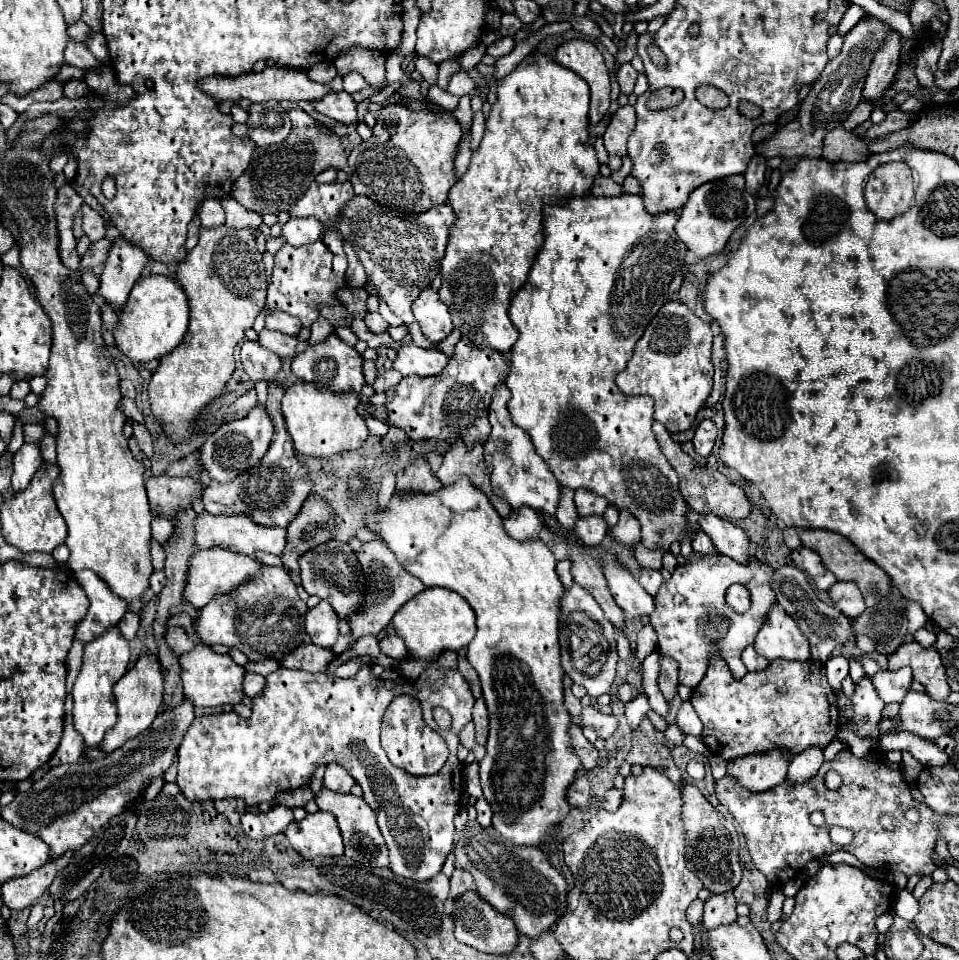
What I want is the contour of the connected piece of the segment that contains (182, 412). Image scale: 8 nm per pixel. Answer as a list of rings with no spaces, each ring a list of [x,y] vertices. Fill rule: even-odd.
[[[202,227],[198,245],[178,263],[176,279],[188,295],[190,325],[184,341],[160,359],[148,385],[152,413],[172,443],[188,439],[196,431],[200,413],[226,393],[226,383],[234,373],[234,347],[264,309],[268,287],[262,253],[256,249],[252,227]]]

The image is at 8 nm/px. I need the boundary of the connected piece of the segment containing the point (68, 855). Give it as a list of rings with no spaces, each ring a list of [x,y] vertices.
[[[68,849],[64,855],[46,863],[46,867],[40,867],[38,871],[32,871],[30,875],[10,879],[10,883],[4,883],[2,885],[4,905],[10,909],[24,909],[24,907],[32,905],[34,899],[38,899],[48,889],[48,885],[54,881],[54,877],[72,863],[74,855],[76,855],[76,851]]]

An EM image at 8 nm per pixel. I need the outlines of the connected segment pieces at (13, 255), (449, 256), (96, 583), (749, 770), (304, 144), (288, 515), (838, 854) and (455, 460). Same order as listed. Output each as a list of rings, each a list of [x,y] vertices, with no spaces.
[[[14,245],[8,253],[4,253],[4,255],[2,255],[2,263],[4,263],[4,265],[12,265],[14,269],[18,269],[18,271],[20,271],[20,275],[26,279],[28,289],[34,293],[34,283],[30,281],[30,277],[26,275],[26,271],[24,271],[24,267],[22,267],[22,261],[20,261],[20,249],[18,249],[18,245]]]
[[[540,55],[540,57],[528,57],[524,59],[510,75],[506,75],[504,79],[498,81],[498,101],[494,103],[488,119],[486,119],[486,131],[484,131],[484,139],[480,143],[480,147],[474,151],[472,161],[468,171],[458,179],[458,183],[450,189],[448,195],[448,203],[452,205],[454,213],[456,213],[456,223],[450,229],[450,239],[448,239],[448,247],[446,247],[446,257],[442,259],[442,285],[438,289],[440,299],[448,305],[450,315],[452,315],[452,323],[454,329],[458,329],[462,333],[464,339],[468,339],[474,347],[492,347],[500,353],[508,353],[512,349],[512,345],[518,339],[518,329],[512,325],[510,317],[508,317],[508,307],[510,301],[514,297],[514,293],[526,283],[528,271],[544,243],[544,227],[542,227],[542,207],[548,205],[560,205],[564,201],[568,201],[570,197],[584,197],[592,191],[594,179],[600,173],[600,165],[596,161],[596,153],[594,149],[588,145],[588,101],[590,101],[590,89],[586,85],[586,81],[582,81],[574,71],[564,69],[562,65],[554,63],[552,59]]]
[[[84,569],[76,571],[74,575],[78,585],[90,599],[90,609],[78,627],[76,639],[88,643],[112,629],[122,619],[122,615],[126,613],[126,603],[122,603],[122,599],[118,599],[92,571]]]
[[[770,749],[730,761],[728,773],[734,775],[742,783],[742,787],[750,791],[766,791],[786,779],[790,761],[792,761],[790,751]]]
[[[298,107],[290,109],[288,115],[292,119],[292,131],[290,131],[288,139],[282,141],[280,145],[256,147],[248,169],[234,183],[232,197],[242,207],[246,207],[254,213],[260,213],[260,215],[264,215],[264,213],[278,215],[280,211],[288,211],[306,193],[306,187],[310,187],[310,181],[314,181],[314,177],[320,171],[324,171],[328,167],[344,169],[344,171],[350,169],[346,163],[348,155],[336,133],[320,131],[314,135],[314,119]]]
[[[278,385],[268,387],[266,413],[270,415],[274,423],[274,437],[272,437],[268,453],[262,457],[258,467],[244,471],[242,475],[238,475],[238,479],[230,483],[210,481],[202,495],[202,503],[208,513],[212,515],[248,515],[254,523],[260,523],[260,525],[288,527],[290,521],[302,509],[306,497],[312,491],[312,479],[308,475],[308,467],[296,457],[294,447],[290,443],[290,435],[286,435],[286,425],[284,425],[282,411],[280,411],[282,395],[284,395],[284,389],[280,389]]]
[[[844,849],[826,855],[826,863],[850,863],[850,865],[856,865],[856,867],[864,867],[864,869],[868,869],[864,863],[860,863],[854,855],[850,855],[850,853],[844,851]]]
[[[458,443],[458,447],[450,447],[450,451],[444,455],[444,463],[440,465],[436,477],[442,481],[442,485],[454,485],[458,479],[468,477],[474,483],[474,487],[478,487],[480,491],[484,491],[488,495],[490,503],[494,505],[494,509],[498,511],[498,515],[502,519],[512,515],[510,507],[506,507],[506,503],[502,503],[502,499],[498,499],[492,493],[488,471],[484,465],[482,445],[478,445],[470,451],[466,451],[466,447],[462,447],[462,443]]]

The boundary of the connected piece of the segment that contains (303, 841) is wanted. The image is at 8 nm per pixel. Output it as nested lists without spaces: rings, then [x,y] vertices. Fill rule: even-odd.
[[[312,813],[302,821],[290,823],[284,835],[288,837],[294,851],[298,851],[304,859],[314,857],[338,857],[344,853],[344,843],[340,829],[336,825],[336,817],[332,813]]]

